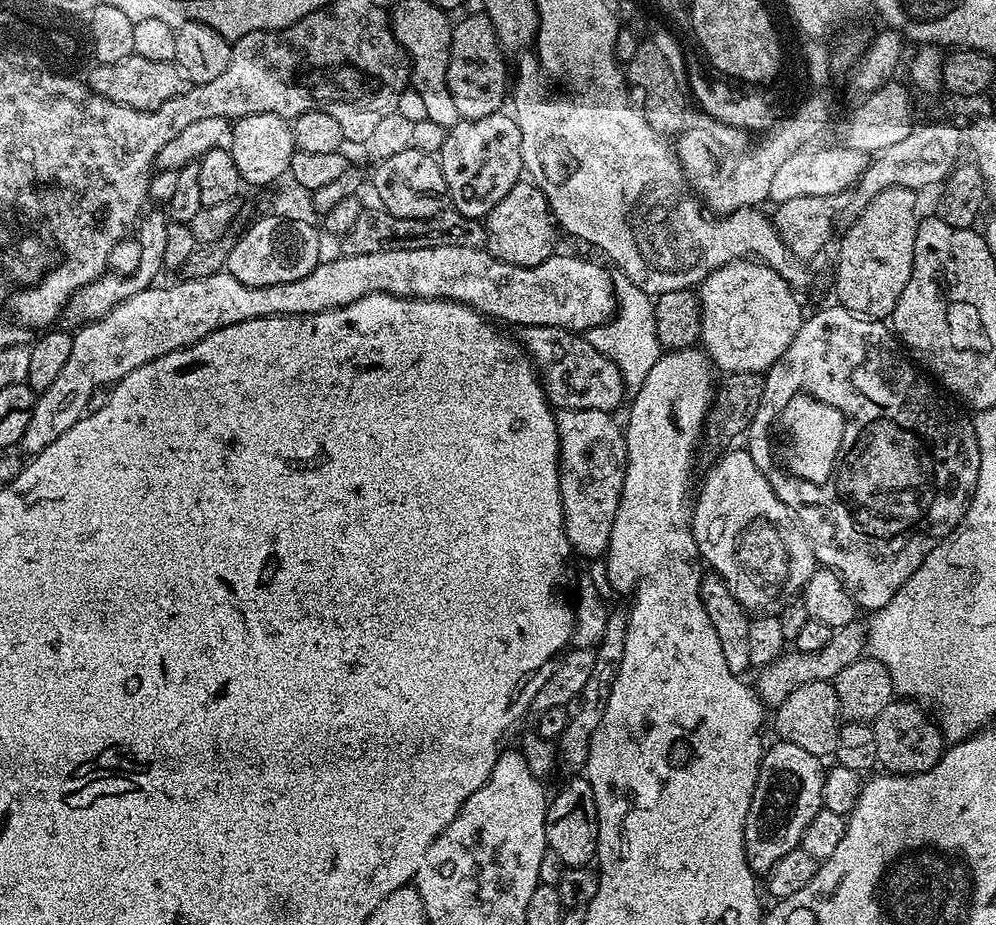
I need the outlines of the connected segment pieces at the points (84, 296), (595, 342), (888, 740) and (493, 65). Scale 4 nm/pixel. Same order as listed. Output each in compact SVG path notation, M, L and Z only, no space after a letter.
M151 210L143 213L142 220L145 220L145 224L144 229L138 233L141 245L141 261L138 263L138 268L128 276L102 275L94 282L79 288L64 308L63 323L72 324L68 326L89 324L90 321L102 318L107 312L114 310L114 306L118 306L126 298L153 287L155 280L152 279L164 268L163 254L165 253L166 230L170 220L163 211L151 212Z
M618 271L611 273L615 287L617 308L611 320L589 328L585 332L587 342L594 350L606 355L614 362L623 376L625 389L635 394L645 384L646 375L662 354L662 347L656 334L656 318L653 299L634 286L625 275Z
M893 698L886 710L871 721L874 742L878 745L877 765L885 773L894 776L913 776L930 770L946 751L946 741L940 732L940 725L931 715L924 712L919 703L907 698Z
M464 16L453 23L446 82L462 120L486 118L486 114L494 114L505 107L510 96L510 70L508 72L504 66L504 56L505 51L488 16Z

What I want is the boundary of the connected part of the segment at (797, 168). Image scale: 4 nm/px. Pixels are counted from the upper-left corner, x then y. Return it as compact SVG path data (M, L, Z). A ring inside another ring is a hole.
M836 144L834 148L803 148L786 158L773 175L769 199L773 203L802 197L837 197L846 188L851 189L860 179L869 162L869 155Z

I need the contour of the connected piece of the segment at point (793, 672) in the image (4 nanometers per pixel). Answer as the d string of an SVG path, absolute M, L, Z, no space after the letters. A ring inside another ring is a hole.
M859 619L850 622L848 628L839 629L833 635L832 640L826 646L822 646L822 650L817 652L797 652L788 650L777 657L776 660L768 665L761 667L755 674L756 684L754 683L754 691L760 698L761 704L765 709L775 710L779 708L781 702L788 697L798 686L802 686L806 682L814 682L815 680L835 681L838 674L842 674L842 670L846 670L846 666L850 666L850 662L861 659L866 652L866 628Z

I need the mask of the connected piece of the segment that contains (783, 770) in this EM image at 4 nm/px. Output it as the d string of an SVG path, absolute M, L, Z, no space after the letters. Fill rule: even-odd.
M777 739L776 744L769 743L764 750L764 757L760 759L758 770L758 782L754 786L754 794L750 802L750 810L746 814L746 830L744 831L744 853L748 859L748 865L757 874L767 874L786 854L800 847L800 839L811 820L824 807L822 802L822 782L826 771L823 759L814 754L802 750L802 746L794 746L794 742L786 742Z

